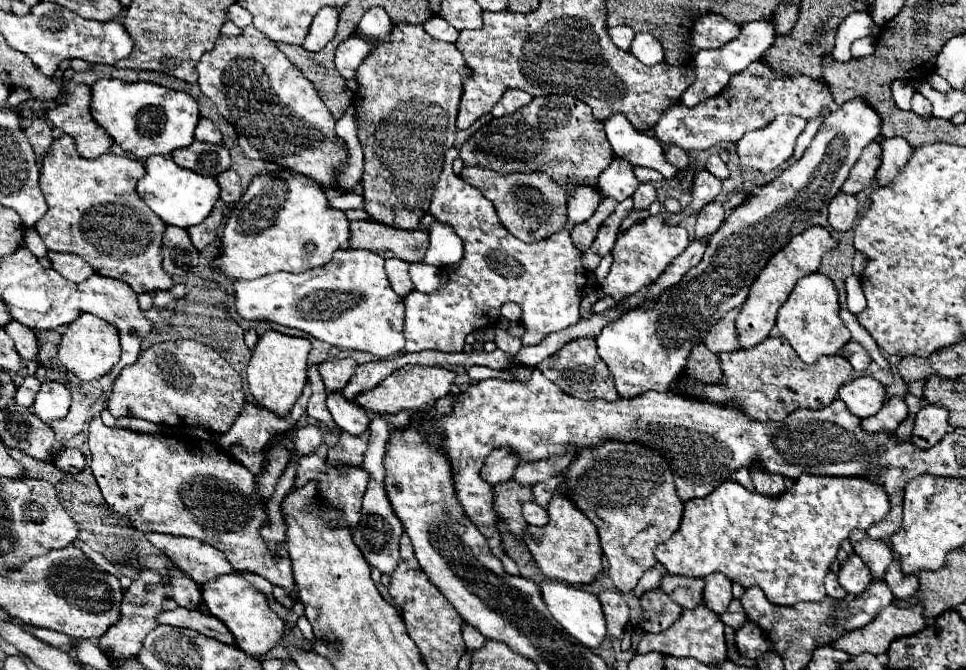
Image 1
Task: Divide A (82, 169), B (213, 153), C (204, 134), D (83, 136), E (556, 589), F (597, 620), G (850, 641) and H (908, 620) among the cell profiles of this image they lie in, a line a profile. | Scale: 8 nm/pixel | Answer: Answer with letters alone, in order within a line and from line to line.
A
B
C
D
E F
G H

